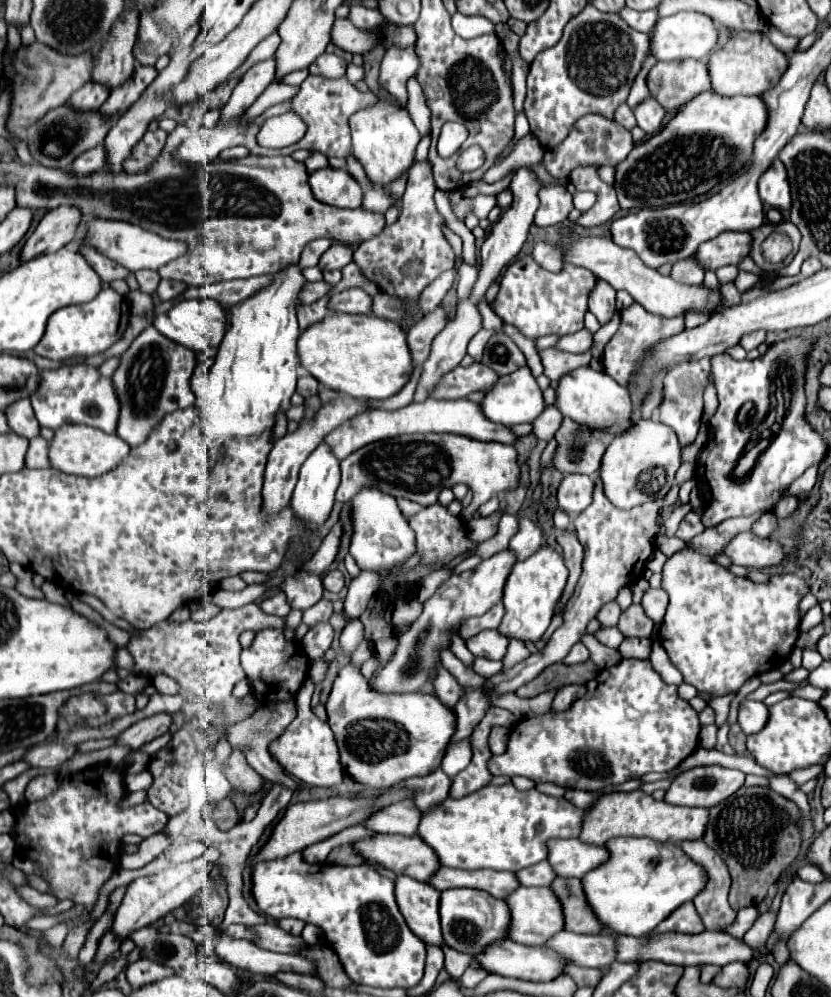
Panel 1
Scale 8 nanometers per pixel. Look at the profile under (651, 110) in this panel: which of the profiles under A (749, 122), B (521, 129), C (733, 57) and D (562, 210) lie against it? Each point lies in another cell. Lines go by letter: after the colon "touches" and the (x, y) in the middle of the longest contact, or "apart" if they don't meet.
A: touches (656, 134)
B: apart
C: apart
D: apart

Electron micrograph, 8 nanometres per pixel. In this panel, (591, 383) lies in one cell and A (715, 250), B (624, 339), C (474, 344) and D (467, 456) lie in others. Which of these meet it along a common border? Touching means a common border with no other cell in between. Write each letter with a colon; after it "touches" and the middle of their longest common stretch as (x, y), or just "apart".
A: apart
B: touches (613, 379)
C: apart
D: apart

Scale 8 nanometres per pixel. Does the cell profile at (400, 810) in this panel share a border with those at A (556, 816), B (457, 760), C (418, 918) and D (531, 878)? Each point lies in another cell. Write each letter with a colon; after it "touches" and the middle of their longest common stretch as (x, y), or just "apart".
A: touches (418, 822)
B: apart
C: apart
D: apart

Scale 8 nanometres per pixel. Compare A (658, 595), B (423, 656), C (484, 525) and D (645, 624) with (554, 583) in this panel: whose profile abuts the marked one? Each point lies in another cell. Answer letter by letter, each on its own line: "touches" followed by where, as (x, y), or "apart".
A: apart
B: touches (505, 581)
C: apart
D: apart

